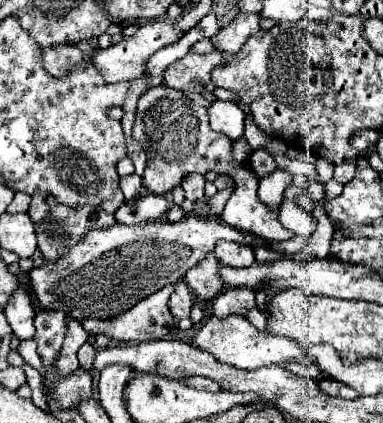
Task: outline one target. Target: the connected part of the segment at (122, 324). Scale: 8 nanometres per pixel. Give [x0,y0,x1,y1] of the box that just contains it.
[84,286,174,342]

